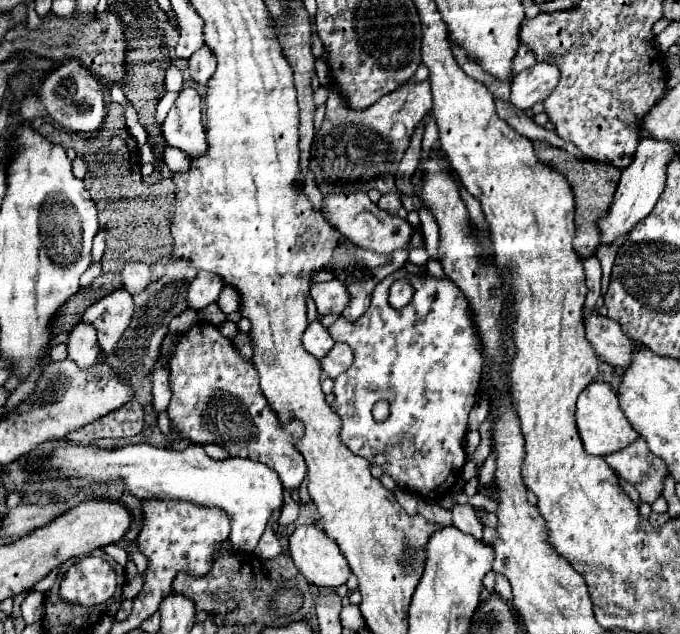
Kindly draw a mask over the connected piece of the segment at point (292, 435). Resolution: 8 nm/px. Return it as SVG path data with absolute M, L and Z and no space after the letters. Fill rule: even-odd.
M198 324L186 334L178 338L176 350L170 358L170 388L172 388L172 400L168 406L170 424L188 436L194 444L218 444L228 448L230 456L238 458L250 458L254 462L268 464L282 480L282 484L288 490L298 490L306 476L306 464L300 452L296 450L296 442L302 436L302 424L300 422L288 422L286 426L280 426L276 414L272 412L270 404L266 404L266 398L262 396L258 388L258 372L252 366L252 362L244 362L240 354L236 352L234 344L228 342L220 334L220 330L212 324Z

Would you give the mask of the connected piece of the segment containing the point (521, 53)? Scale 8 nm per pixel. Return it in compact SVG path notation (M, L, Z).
M520 44L518 52L516 52L514 60L512 60L512 74L516 76L516 74L520 74L522 70L526 70L526 68L530 68L534 64L536 64L536 58L532 56L532 52L528 48L524 48L524 44Z

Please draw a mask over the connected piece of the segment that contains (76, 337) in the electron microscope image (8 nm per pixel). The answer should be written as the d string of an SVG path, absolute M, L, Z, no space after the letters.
M76 324L68 334L68 358L72 358L80 368L88 368L98 362L100 346L96 342L96 330L90 324Z

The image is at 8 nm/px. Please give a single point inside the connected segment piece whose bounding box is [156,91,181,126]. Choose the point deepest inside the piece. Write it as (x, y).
(167, 101)

